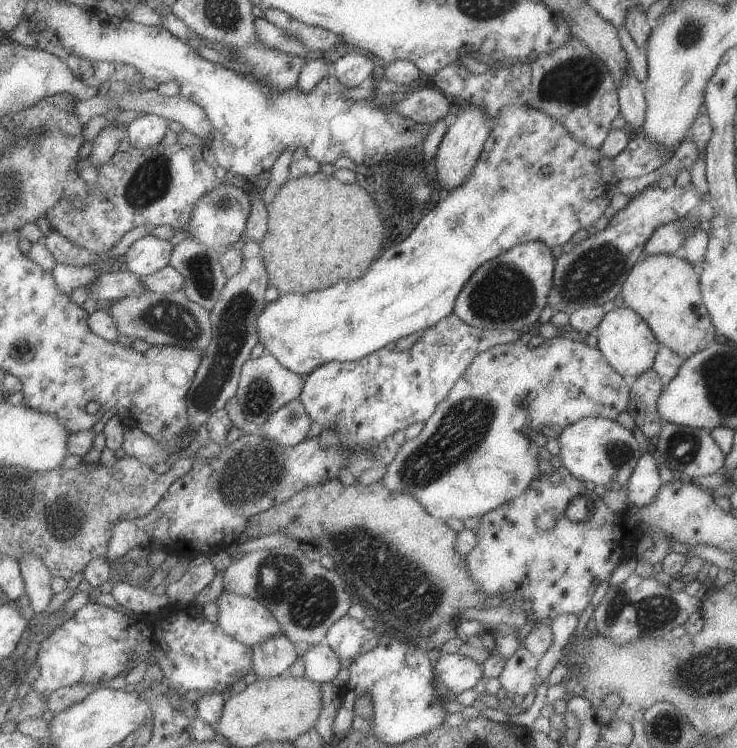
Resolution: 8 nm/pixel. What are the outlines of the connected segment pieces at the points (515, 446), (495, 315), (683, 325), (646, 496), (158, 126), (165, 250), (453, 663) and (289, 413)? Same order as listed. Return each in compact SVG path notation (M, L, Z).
M565 336L544 339L535 348L532 348L528 343L524 344L522 340L495 346L476 358L475 363L468 369L467 374L456 384L456 388L452 390L451 395L440 404L436 414L426 423L420 435L404 444L396 460L388 467L388 476L384 476L383 480L386 480L386 486L390 488L390 492L396 490L396 492L404 492L404 494L408 494L408 492L414 494L424 504L424 508L428 509L428 512L440 517L442 520L448 521L452 518L456 518L456 520L480 519L482 516L486 516L488 512L496 510L496 508L500 508L504 504L508 504L508 502L516 500L518 496L523 495L532 486L533 480L542 474L540 459L538 458L540 447L526 434L530 428L534 431L542 431L542 428L548 426L548 424L558 424L564 428L571 426L576 420L588 416L616 420L618 414L622 414L628 408L629 392L631 391L630 385L630 380L623 377L619 372L616 372L615 368L610 366L610 363L605 359L605 356L598 347L592 348L583 342L568 339Z
M540 241L524 242L484 264L456 302L455 314L486 330L535 331L554 286L554 256Z
M652 254L636 263L623 284L621 295L626 308L632 308L655 334L660 345L689 357L714 341L718 333L704 304L699 269L677 254Z
M654 452L641 455L625 486L628 503L636 504L640 508L640 506L648 506L650 502L654 502L663 484L658 473L659 464L660 460Z
M144 113L128 126L129 136L134 146L148 150L164 142L171 130L171 121L160 115Z
M151 234L130 248L127 263L130 271L138 276L150 276L172 264L175 250L176 246L170 240Z
M458 653L437 655L436 672L439 673L439 682L457 695L487 680L484 663Z
M300 398L287 404L272 416L272 420L261 428L264 436L268 436L272 442L292 448L308 440L310 428L315 420L306 408L305 402Z

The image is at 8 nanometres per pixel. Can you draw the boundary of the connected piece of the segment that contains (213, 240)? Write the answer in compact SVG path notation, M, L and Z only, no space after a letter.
M222 181L214 192L204 196L196 206L191 222L191 233L200 244L206 244L209 248L223 252L242 240L242 236L248 230L253 210L254 202L249 188L238 188Z

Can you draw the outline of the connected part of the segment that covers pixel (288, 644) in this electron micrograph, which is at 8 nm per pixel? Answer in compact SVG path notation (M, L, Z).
M287 635L274 636L255 646L255 674L258 679L287 676L291 666L300 658L296 643Z

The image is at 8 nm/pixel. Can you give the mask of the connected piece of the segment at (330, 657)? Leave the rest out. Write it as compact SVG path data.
M328 642L311 645L303 658L306 662L306 675L316 682L332 682L342 667L342 656Z

